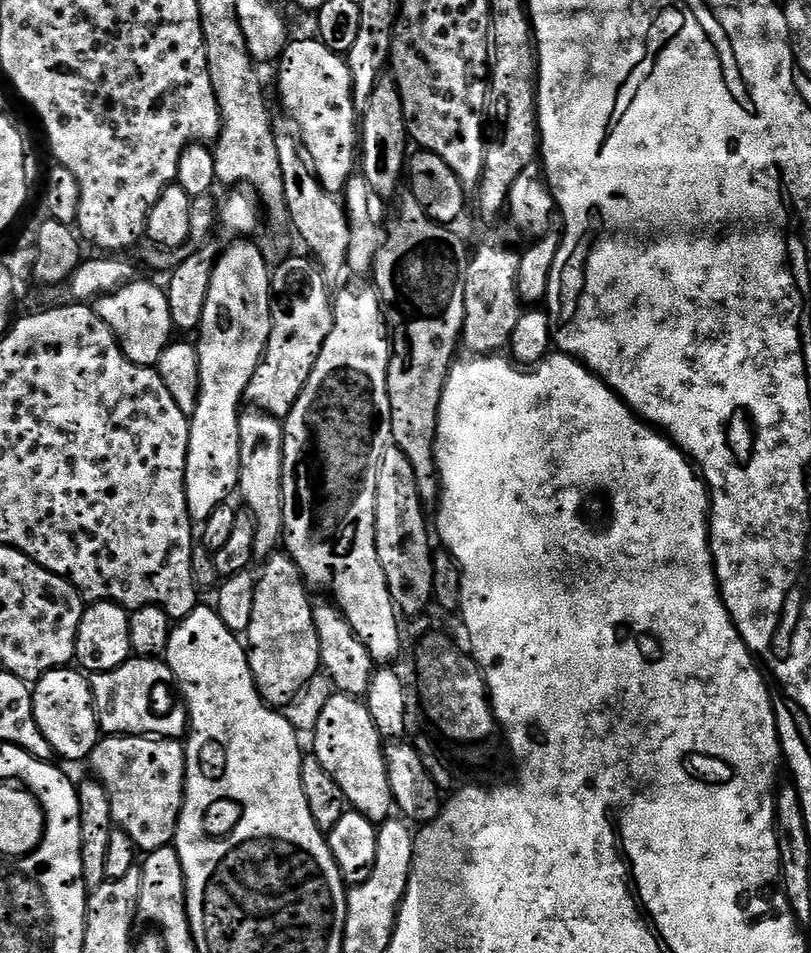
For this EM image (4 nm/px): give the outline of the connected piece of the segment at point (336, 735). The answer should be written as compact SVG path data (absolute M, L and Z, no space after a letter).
M334 694L322 709L316 731L311 733L311 751L322 762L322 770L338 782L345 801L355 811L370 818L379 826L394 812L394 801L390 790L390 778L386 774L384 757L385 741L370 718L370 710L363 699Z

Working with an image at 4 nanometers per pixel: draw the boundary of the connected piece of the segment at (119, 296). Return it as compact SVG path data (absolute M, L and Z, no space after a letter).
M137 278L122 286L117 292L102 296L95 301L98 318L110 326L110 330L120 341L120 348L130 358L130 362L141 364L144 368L159 365L162 354L173 343L174 329L170 318L170 302L167 291L148 280Z

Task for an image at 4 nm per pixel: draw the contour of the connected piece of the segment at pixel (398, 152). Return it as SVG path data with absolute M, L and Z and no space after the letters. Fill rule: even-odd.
M381 78L370 98L370 106L362 114L362 135L358 140L362 157L362 175L370 182L377 197L397 195L406 172L406 157L410 152L408 127L404 125L404 111L395 80ZM364 164L364 168L363 168Z

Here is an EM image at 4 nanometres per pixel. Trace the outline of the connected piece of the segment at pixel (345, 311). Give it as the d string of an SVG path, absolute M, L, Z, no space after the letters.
M371 287L344 288L335 293L332 302L332 329L314 362L314 370L310 370L310 378L302 390L302 394L289 410L284 425L284 457L282 458L282 518L284 519L283 551L298 566L304 576L305 584L313 589L325 588L334 603L342 610L346 622L358 634L362 646L372 655L373 661L392 662L401 655L400 624L396 621L398 609L392 601L392 595L386 582L386 574L382 570L382 562L378 562L378 546L376 545L376 495L378 494L378 466L385 448L392 439L392 411L388 397L388 357L390 355L390 329L384 319L379 295Z

